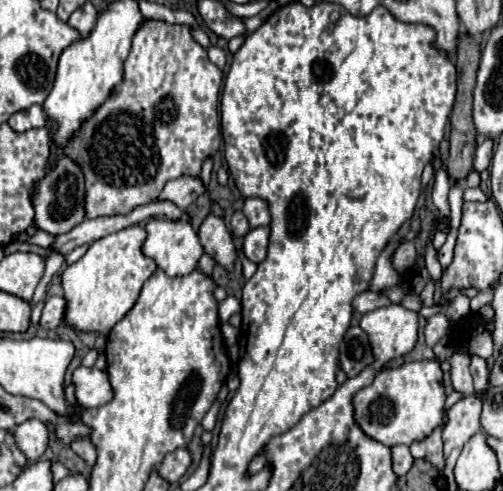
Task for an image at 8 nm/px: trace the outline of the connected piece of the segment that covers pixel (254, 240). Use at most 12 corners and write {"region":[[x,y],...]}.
{"region":[[270,227],[250,229],[242,253],[262,263],[266,259]]}

